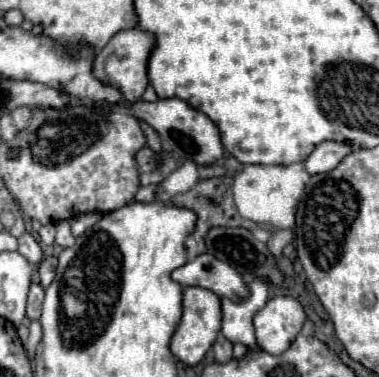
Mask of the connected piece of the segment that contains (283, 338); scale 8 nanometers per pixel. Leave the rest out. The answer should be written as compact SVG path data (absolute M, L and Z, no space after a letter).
M274 297L254 317L258 347L270 355L284 353L306 321L304 307L294 297Z

